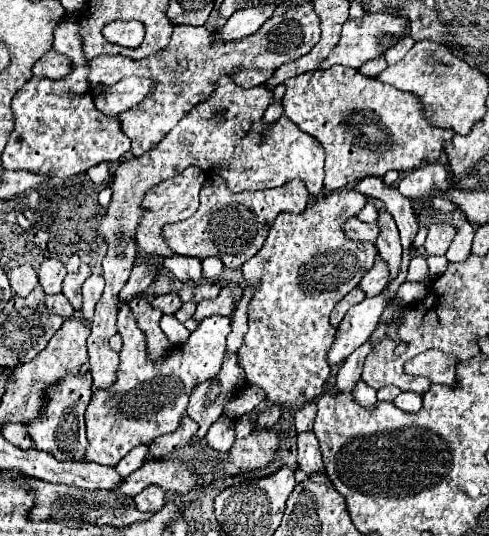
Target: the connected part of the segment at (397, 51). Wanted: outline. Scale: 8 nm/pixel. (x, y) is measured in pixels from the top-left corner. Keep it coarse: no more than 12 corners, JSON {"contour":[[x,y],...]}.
{"contour":[[405,36],[385,52],[387,64],[395,64],[411,50],[415,42]]}

